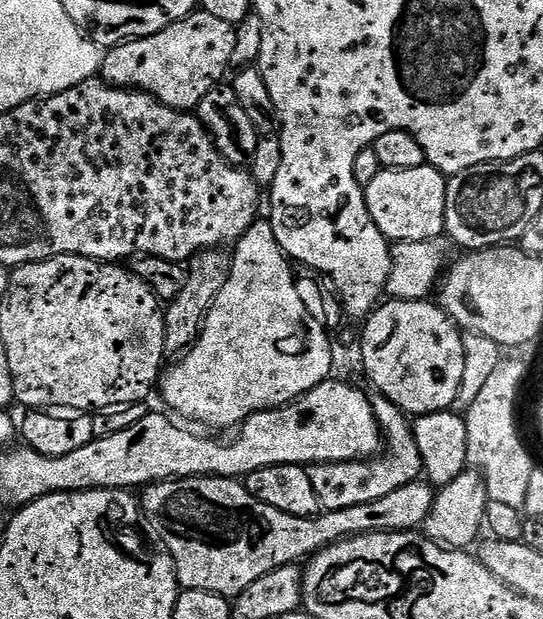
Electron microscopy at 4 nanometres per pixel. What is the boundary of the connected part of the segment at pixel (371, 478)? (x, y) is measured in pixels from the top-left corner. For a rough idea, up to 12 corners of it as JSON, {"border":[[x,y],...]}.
{"border":[[373,394],[386,453],[311,464],[323,510],[350,509],[424,475],[409,416]]}

